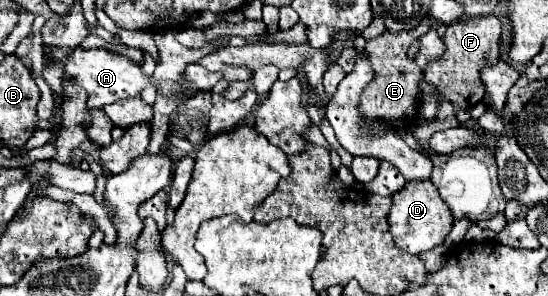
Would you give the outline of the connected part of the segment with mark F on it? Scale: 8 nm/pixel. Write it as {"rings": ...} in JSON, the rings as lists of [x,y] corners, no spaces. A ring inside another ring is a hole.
{"rings":[[[474,17],[474,19],[460,19],[446,29],[446,53],[440,61],[434,61],[426,67],[424,79],[434,85],[446,101],[452,103],[454,111],[470,109],[472,105],[478,105],[484,97],[484,85],[480,79],[480,73],[486,65],[498,63],[498,41],[502,23],[496,17],[496,29],[494,29],[494,17]]]}

